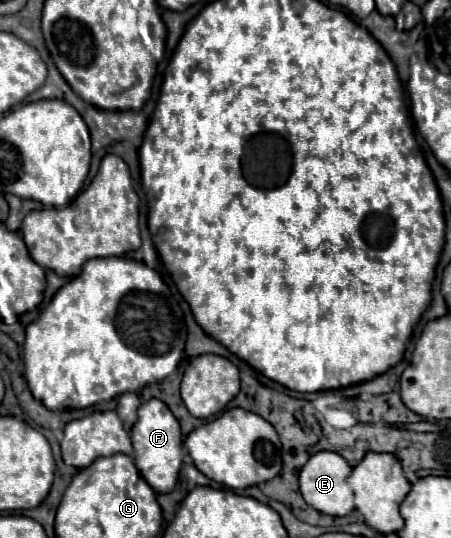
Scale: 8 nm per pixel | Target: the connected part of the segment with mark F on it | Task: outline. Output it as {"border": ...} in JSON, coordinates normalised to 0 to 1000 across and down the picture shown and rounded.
{"border":[[[335,740],[330,747],[308,755],[304,766],[304,784],[295,788],[290,799],[290,818],[295,818],[295,836],[299,836],[299,862],[313,877],[313,885],[326,892],[326,900],[344,914],[379,914],[397,870],[406,862],[406,822],[401,822],[401,799],[392,777],[379,770],[379,762],[366,755],[366,747]]]}

